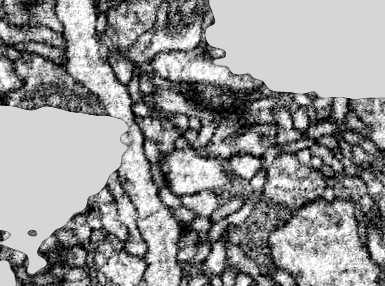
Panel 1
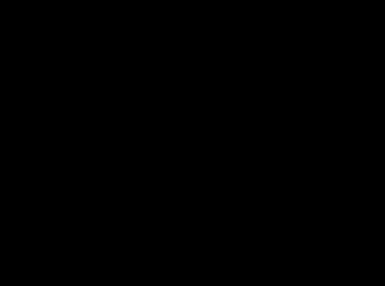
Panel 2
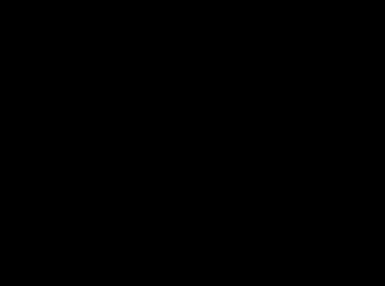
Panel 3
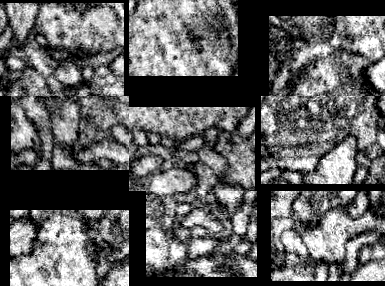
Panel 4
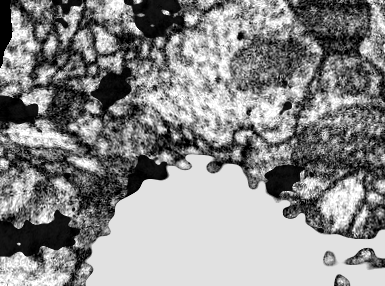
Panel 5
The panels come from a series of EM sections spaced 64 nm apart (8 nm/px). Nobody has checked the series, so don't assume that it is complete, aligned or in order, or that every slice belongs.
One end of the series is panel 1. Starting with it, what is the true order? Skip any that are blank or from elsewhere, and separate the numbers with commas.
1, 4, 5

